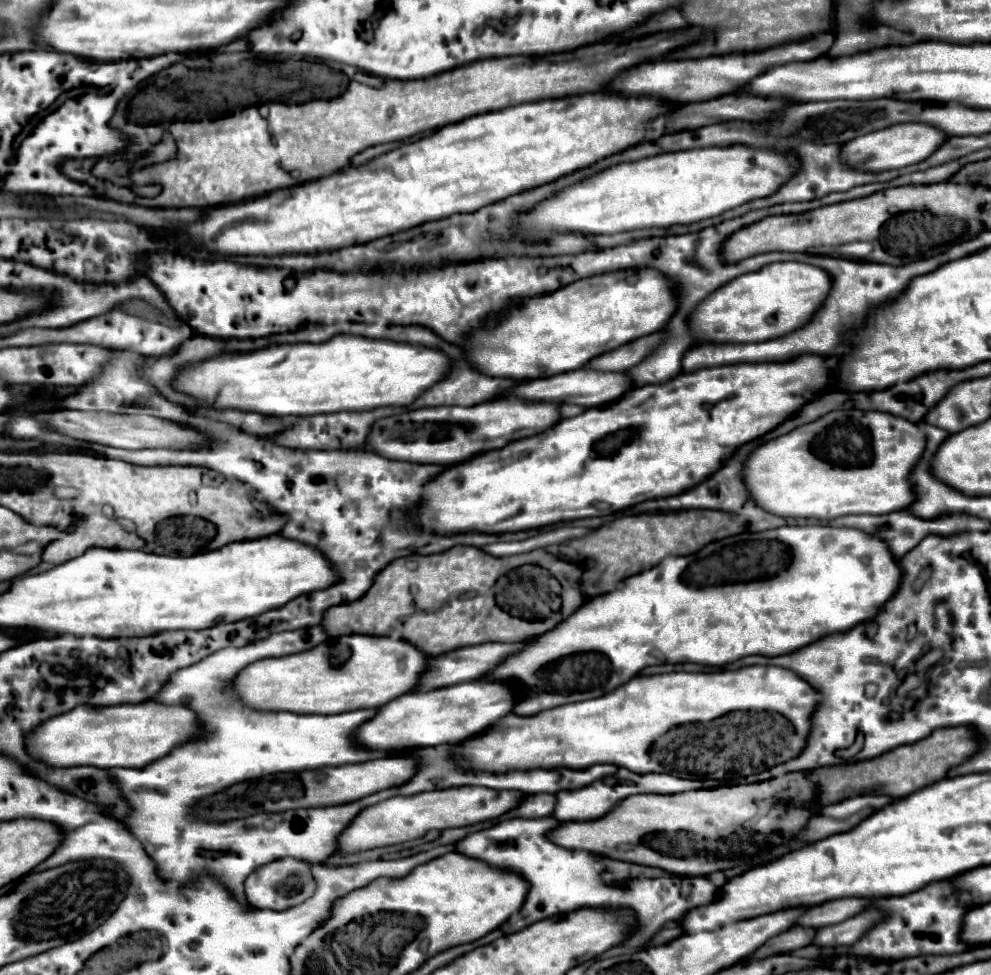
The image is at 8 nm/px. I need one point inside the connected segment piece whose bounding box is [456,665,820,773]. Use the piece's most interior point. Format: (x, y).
(621, 728)

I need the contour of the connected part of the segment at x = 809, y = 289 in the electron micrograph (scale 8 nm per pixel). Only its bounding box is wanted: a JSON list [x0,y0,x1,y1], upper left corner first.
[692,263,832,343]

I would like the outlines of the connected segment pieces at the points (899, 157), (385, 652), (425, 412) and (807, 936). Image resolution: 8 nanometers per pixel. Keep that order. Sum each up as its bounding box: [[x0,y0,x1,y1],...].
[[842,123,948,171],[236,635,428,713],[368,397,560,465],[748,927,812,959]]

